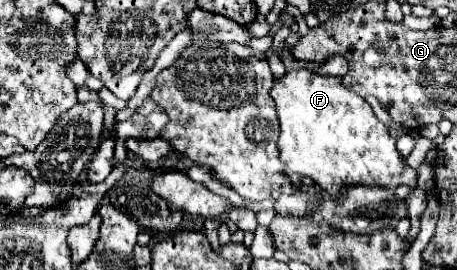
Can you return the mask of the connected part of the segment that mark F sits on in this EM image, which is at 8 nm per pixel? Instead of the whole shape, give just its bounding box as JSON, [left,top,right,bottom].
[272,69,416,201]

